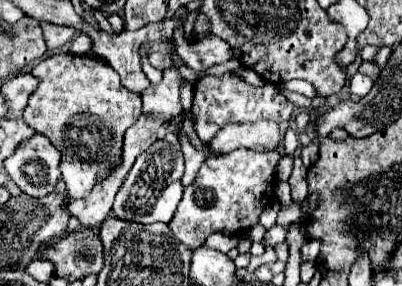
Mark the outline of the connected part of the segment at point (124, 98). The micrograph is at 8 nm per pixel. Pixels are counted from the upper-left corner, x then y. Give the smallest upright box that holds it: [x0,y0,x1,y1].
[23,52,141,200]

